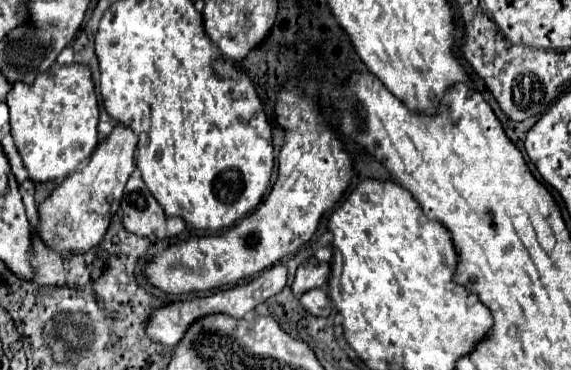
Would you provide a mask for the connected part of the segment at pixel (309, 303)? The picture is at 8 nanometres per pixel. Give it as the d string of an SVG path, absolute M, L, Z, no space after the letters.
M324 287L306 291L306 293L300 297L300 303L302 303L302 307L304 307L310 315L316 315L316 317L328 317L330 311L332 311L332 303L330 303L328 293L326 293Z

